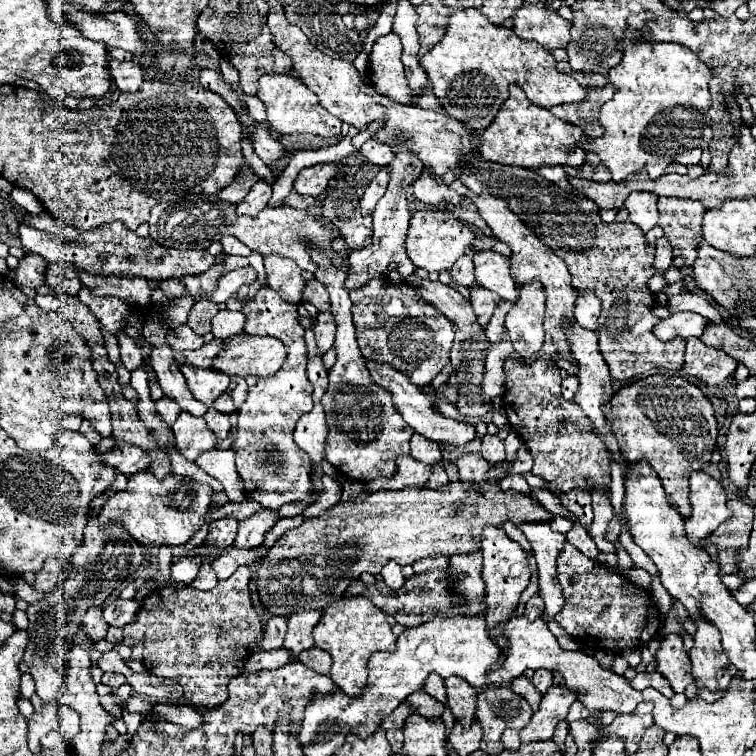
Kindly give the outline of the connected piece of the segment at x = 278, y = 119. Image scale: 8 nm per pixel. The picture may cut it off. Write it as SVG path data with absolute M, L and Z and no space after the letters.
M265 74L259 78L257 98L267 108L267 122L279 134L319 134L319 136L339 136L341 134L341 120L337 116L329 116L317 100L317 96L305 88L305 84L293 74Z

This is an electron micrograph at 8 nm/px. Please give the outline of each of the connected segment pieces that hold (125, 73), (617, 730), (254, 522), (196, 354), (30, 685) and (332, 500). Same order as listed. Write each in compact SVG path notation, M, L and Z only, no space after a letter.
M109 62L109 74L121 92L137 92L143 84L143 70L135 62Z
M643 702L639 704L635 714L625 714L625 716L617 716L609 726L603 728L603 734L617 734L621 738L625 738L627 742L627 752L633 754L639 748L639 740L645 734L645 730L649 726L653 726L653 704Z
M261 510L261 512L253 514L251 518L239 522L239 532L237 532L233 546L237 546L237 548L261 546L265 540L265 534L275 526L277 520L279 520L277 510Z
M215 338L211 344L203 344L201 348L197 350L185 350L185 352L175 352L175 364L181 366L181 364L189 364L189 366L195 366L195 368L209 368L215 354L223 348L223 340Z
M21 674L19 688L21 688L21 694L23 694L25 698L31 698L31 696L33 696L33 692L35 692L35 682L33 682L31 674Z
M323 476L323 484L325 484L323 494L319 496L319 500L315 504L311 504L309 508L305 508L305 512L303 512L305 518L319 516L325 510L329 510L329 506L335 506L341 500L341 488L339 488L339 484L335 480L331 480L329 476Z

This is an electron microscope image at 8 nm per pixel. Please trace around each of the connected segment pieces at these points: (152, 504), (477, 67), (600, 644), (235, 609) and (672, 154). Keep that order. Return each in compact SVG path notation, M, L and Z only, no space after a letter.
M137 472L129 478L123 492L115 492L107 498L99 512L99 520L101 526L121 524L133 540L145 546L179 546L187 544L203 526L211 496L213 490L185 476L169 474L161 482L151 472Z
M475 8L453 12L445 24L443 40L419 62L445 112L471 130L483 130L495 120L499 108L507 100L509 84L519 84L527 98L541 108L581 102L587 96L587 90L579 86L573 76L557 72L549 50L517 38L509 28L491 24Z
M565 544L557 556L557 578L563 588L565 606L555 616L559 626L589 648L621 652L625 648L643 648L659 630L659 612L651 604L649 592L631 584L619 572L601 568L579 552L573 544Z
M241 566L211 592L201 592L185 584L157 588L145 598L139 620L123 628L123 644L143 644L145 668L155 676L181 684L189 704L197 708L221 706L227 700L229 680L243 674L251 646L257 646L263 638L263 624L249 598L249 580L251 568Z
M629 16L629 30L625 30L625 52L619 66L611 68L607 78L617 86L617 92L611 102L605 102L601 108L599 122L605 128L603 138L591 138L583 144L583 150L593 152L613 174L613 180L623 182L627 174L647 172L651 178L663 174L663 170L673 164L699 164L703 148L711 142L711 118L707 114L711 106L709 80L711 68L705 66L689 48L669 42L651 42L645 40L645 22L651 16Z

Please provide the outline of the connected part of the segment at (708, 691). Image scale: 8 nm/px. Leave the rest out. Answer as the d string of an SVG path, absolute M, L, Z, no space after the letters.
M697 618L695 624L695 646L689 654L693 666L691 672L699 698L713 702L717 700L717 694L729 688L729 682L737 674L737 668L733 668L721 646L719 630L713 624L707 624L703 618Z

